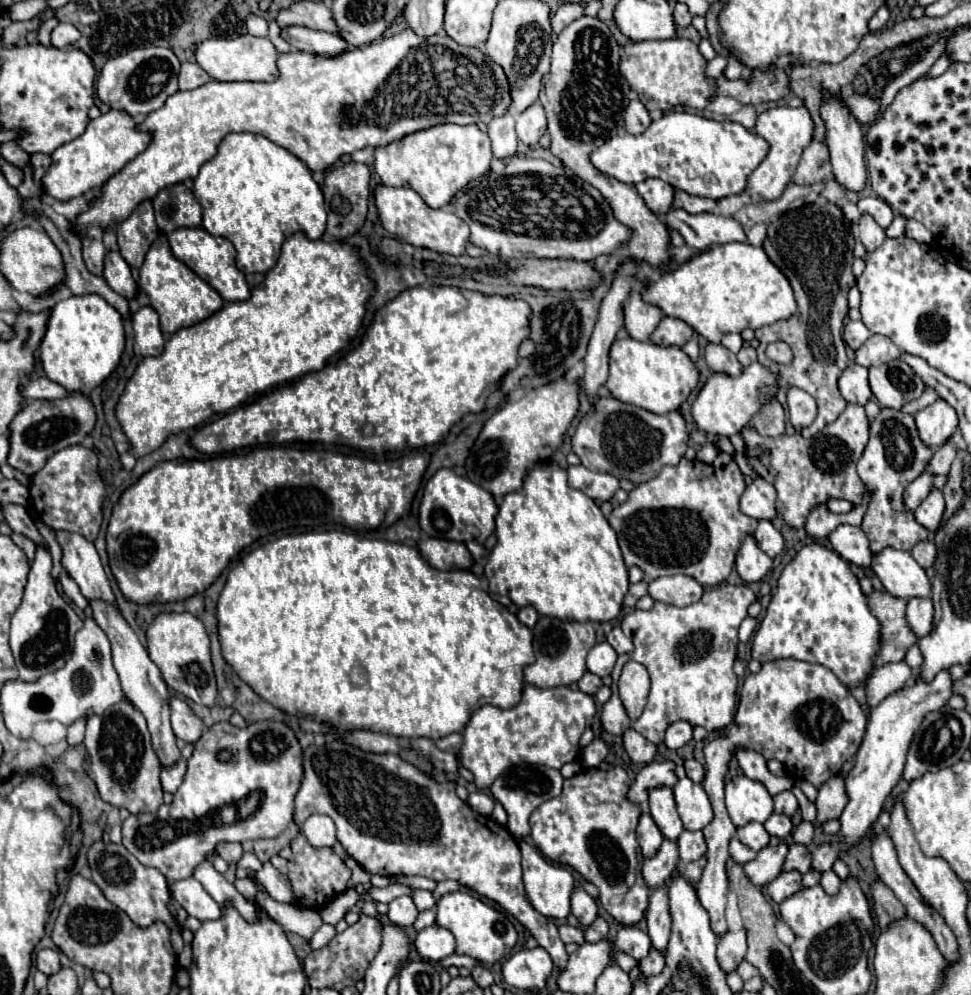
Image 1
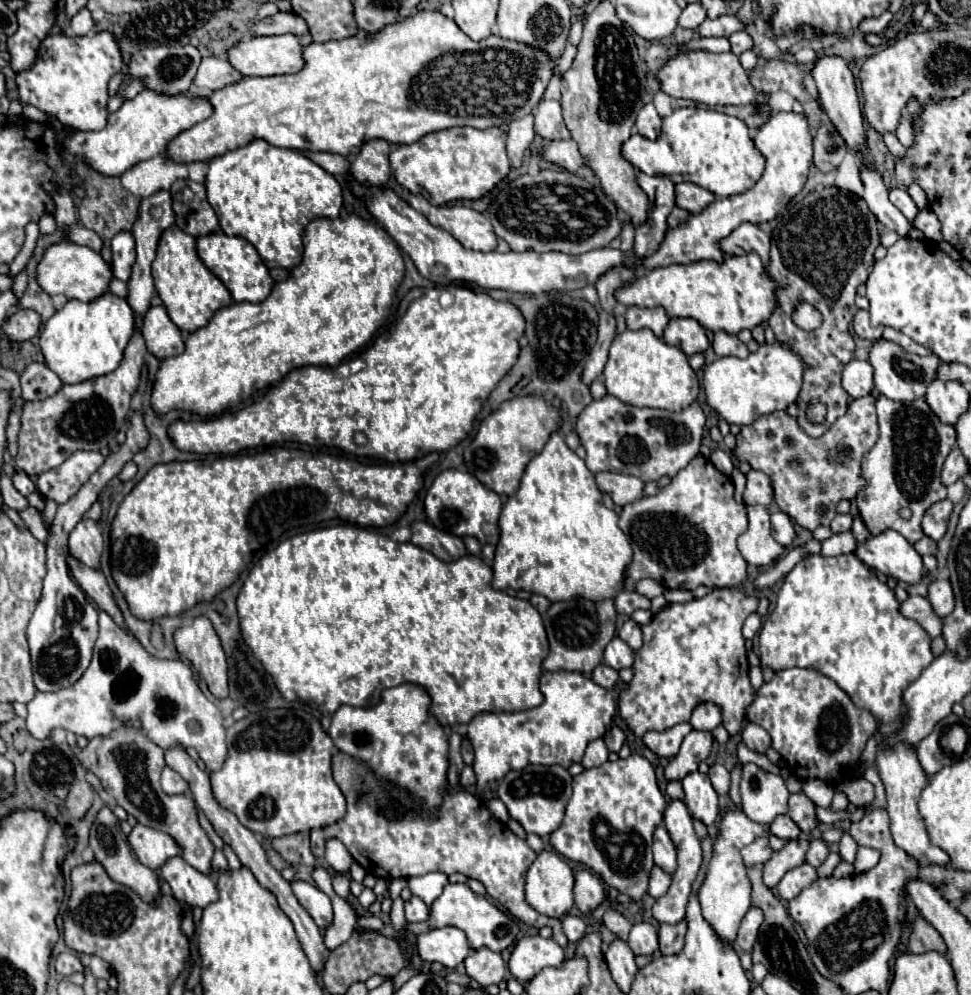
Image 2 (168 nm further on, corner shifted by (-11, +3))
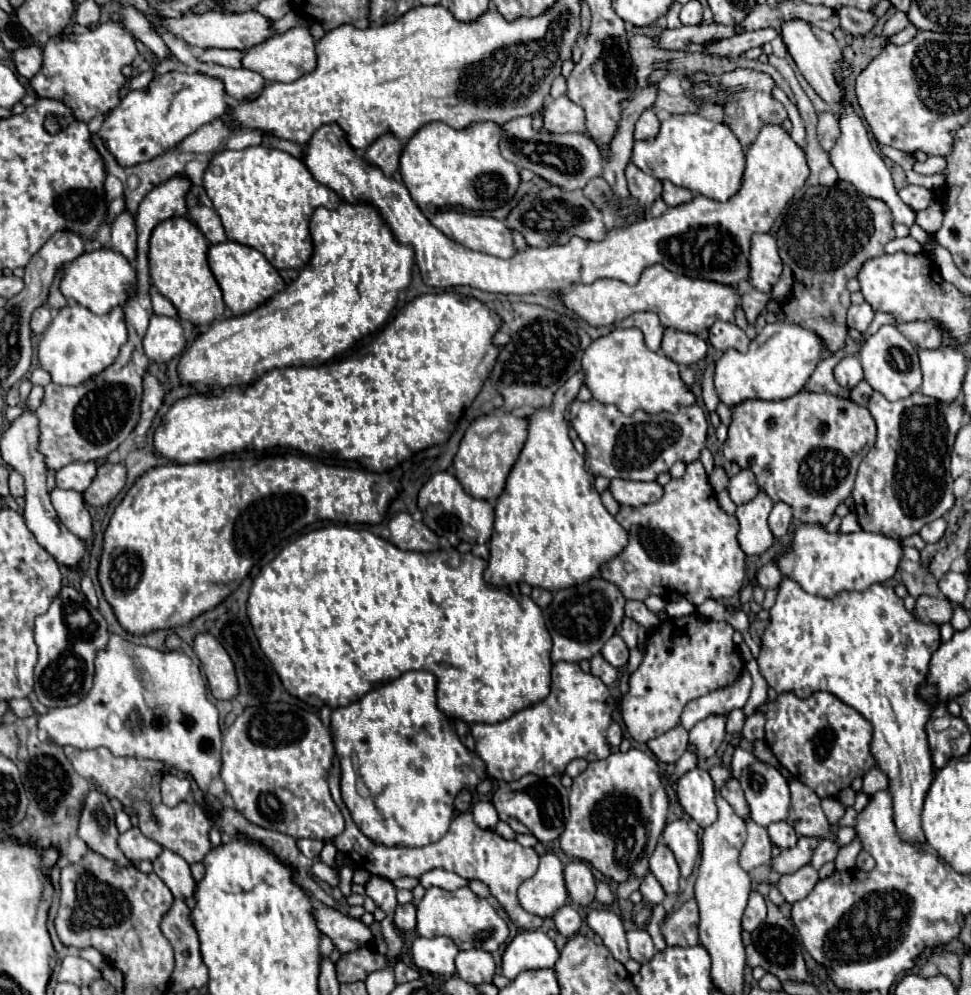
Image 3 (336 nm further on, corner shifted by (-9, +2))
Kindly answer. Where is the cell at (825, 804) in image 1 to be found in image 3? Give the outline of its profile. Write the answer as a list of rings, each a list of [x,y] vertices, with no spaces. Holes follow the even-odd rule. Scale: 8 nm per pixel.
[[[873,767],[867,777],[863,777],[863,793],[867,795],[875,795],[877,791],[883,791],[889,787],[889,777],[879,769],[879,767]]]

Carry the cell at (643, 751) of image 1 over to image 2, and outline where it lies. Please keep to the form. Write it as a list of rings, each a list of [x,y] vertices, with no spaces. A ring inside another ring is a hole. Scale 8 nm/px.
[[[685,722],[685,724],[673,726],[671,730],[665,730],[665,732],[647,732],[643,736],[643,742],[657,756],[673,758],[679,752],[679,746],[689,732],[691,732],[691,724]]]

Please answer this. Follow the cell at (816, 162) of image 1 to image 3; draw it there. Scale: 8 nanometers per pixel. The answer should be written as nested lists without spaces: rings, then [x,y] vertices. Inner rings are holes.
[[[825,111],[819,113],[819,123],[817,123],[817,137],[819,143],[823,145],[823,149],[831,149],[831,145],[835,145],[835,137],[839,137],[839,123],[835,113]]]

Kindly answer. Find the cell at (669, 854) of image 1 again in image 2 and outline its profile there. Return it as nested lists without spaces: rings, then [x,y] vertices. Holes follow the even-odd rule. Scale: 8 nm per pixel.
[[[653,868],[653,870],[651,870],[649,894],[651,894],[653,898],[663,896],[663,894],[669,890],[669,884],[671,884],[671,874],[669,874],[669,872],[665,872],[663,868]]]

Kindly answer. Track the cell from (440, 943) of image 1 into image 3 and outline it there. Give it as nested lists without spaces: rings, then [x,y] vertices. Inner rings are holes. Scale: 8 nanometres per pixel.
[[[417,937],[411,951],[415,965],[423,971],[429,971],[431,975],[451,977],[455,973],[455,957],[459,949],[449,937]]]

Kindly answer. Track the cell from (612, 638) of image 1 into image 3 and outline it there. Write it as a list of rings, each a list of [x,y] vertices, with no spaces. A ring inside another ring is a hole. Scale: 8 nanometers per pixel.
[[[629,617],[623,619],[623,625],[621,625],[621,633],[619,635],[623,637],[623,641],[627,643],[629,649],[637,647],[637,623],[633,619],[629,619]]]

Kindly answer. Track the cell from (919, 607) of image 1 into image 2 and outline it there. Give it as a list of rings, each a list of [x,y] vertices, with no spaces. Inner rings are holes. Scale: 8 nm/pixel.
[[[935,580],[935,582],[931,582],[927,600],[931,602],[933,612],[939,618],[945,618],[947,614],[951,614],[953,606],[955,606],[955,600],[953,600],[953,590],[951,590],[949,580]]]

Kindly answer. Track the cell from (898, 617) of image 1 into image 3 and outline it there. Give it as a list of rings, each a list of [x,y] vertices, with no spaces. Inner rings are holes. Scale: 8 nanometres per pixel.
[[[921,595],[913,611],[913,615],[919,621],[937,623],[937,625],[947,623],[951,619],[951,613],[953,613],[953,605],[947,597],[929,597],[929,595]]]

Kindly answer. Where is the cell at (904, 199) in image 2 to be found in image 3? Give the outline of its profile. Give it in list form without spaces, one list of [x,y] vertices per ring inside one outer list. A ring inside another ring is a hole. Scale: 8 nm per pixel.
[[[907,185],[905,189],[899,191],[899,197],[903,201],[907,201],[907,205],[911,205],[915,211],[927,209],[935,201],[935,193],[927,187],[919,187],[919,185]]]

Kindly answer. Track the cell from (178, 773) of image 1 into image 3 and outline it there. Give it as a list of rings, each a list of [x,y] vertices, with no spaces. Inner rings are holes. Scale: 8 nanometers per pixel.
[[[165,773],[161,779],[161,799],[167,807],[179,805],[181,801],[189,799],[189,781],[179,779],[171,773]]]

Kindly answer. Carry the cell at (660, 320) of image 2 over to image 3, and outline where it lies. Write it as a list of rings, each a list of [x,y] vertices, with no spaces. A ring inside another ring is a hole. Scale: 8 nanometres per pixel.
[[[633,313],[627,319],[623,319],[619,325],[641,329],[643,337],[645,337],[645,345],[651,351],[659,351],[659,347],[661,347],[661,325],[659,325],[659,317],[655,317],[655,313]]]

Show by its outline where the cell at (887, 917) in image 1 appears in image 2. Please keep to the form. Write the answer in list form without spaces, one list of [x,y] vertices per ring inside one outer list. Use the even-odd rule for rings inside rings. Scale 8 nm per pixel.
[[[915,916],[911,920],[911,934],[909,934],[909,950],[913,954],[927,952],[927,950],[939,950],[941,954],[947,954],[945,942],[941,940],[939,932],[927,924],[921,916]]]

